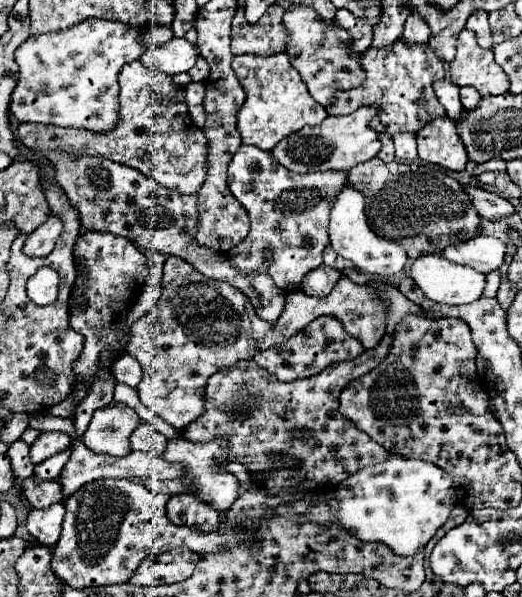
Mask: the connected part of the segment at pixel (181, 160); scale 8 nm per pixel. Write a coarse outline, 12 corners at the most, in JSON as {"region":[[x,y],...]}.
{"region":[[139,59],[121,69],[119,121],[93,133],[21,123],[39,155],[101,155],[183,195],[207,139],[183,87]]}

